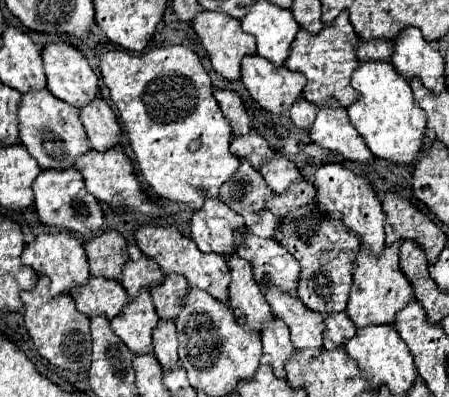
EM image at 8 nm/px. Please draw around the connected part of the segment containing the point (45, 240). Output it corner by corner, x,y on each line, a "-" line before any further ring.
65,230
59,232
41,232
35,236
35,240
31,244
25,246
21,260
35,268
37,274
45,274
51,280
51,294
63,294
69,292
75,284
85,284
89,280
89,266
87,266
87,256
83,250
83,244

